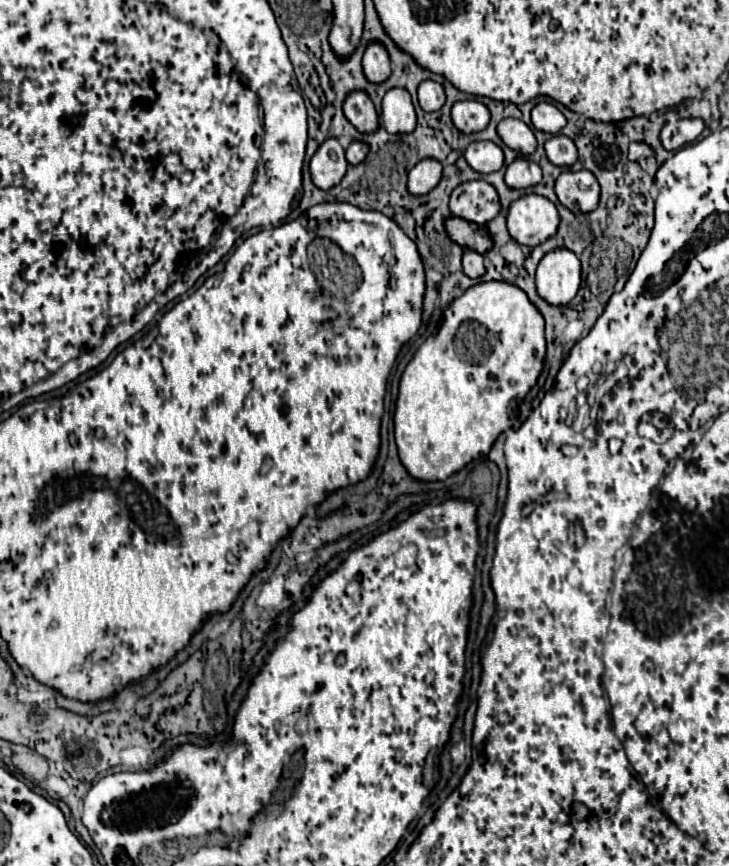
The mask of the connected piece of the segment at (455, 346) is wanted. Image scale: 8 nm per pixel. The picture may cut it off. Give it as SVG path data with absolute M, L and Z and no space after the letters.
M487 281L487 283L477 283L477 285L469 287L461 297L455 297L443 313L443 325L441 325L439 333L429 337L417 349L415 357L409 361L409 365L405 367L401 381L399 381L399 395L397 395L395 417L393 417L395 441L399 447L399 459L405 465L405 469L409 471L409 475L415 479L423 479L423 481L443 481L449 475L453 475L455 471L459 471L461 467L465 467L469 461L473 461L481 455L487 455L493 441L511 427L509 405L513 399L523 399L529 393L529 389L535 385L535 381L543 369L543 359L545 359L545 321L543 321L541 313L537 313L537 307L529 301L529 297L525 297L523 289L517 289L517 285L509 285L507 281Z

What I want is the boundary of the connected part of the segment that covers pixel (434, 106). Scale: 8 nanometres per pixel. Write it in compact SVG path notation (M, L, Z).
M431 79L421 81L421 85L419 85L419 105L425 111L437 111L437 109L443 107L443 103L445 103L443 85L437 83L437 81L431 81Z

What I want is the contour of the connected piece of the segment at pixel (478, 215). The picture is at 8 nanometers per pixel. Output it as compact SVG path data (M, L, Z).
M465 181L453 189L449 209L455 217L485 225L499 213L499 197L487 181Z

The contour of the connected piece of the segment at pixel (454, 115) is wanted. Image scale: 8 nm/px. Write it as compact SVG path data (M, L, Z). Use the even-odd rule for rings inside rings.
M471 99L471 101L457 101L451 109L451 119L455 123L455 127L463 133L475 133L487 127L489 123L489 109Z

